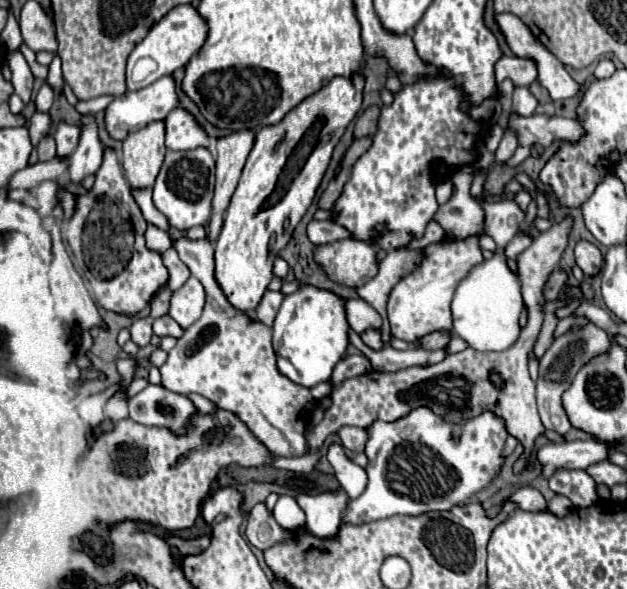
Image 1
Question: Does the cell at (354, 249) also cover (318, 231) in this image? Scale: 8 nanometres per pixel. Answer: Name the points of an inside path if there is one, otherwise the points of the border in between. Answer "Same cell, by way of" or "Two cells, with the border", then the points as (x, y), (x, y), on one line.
Two cells, with the border (317, 246), (338, 242), (339, 240), (349, 239), (352, 237)

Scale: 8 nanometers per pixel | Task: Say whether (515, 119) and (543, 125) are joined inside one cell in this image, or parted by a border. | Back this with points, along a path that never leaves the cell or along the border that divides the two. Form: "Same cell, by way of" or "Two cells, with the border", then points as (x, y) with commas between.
Same cell, by way of (529, 121)

